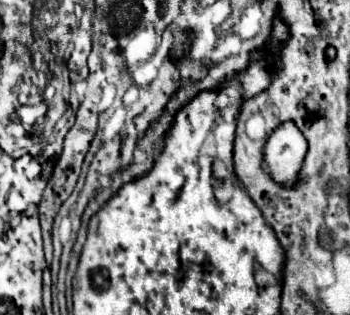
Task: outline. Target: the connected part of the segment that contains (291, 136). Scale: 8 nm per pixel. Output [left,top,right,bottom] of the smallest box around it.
[263,121,307,187]

